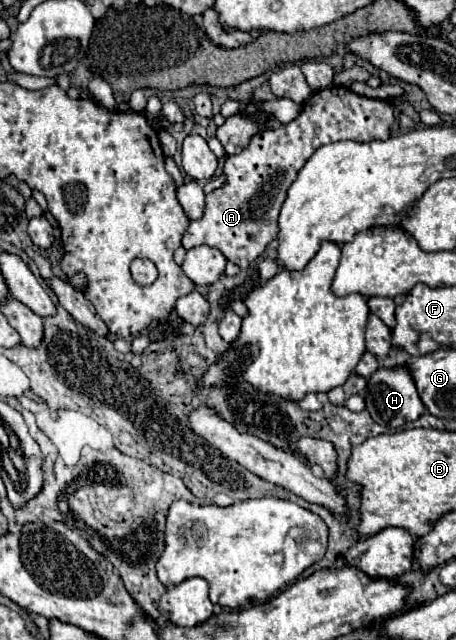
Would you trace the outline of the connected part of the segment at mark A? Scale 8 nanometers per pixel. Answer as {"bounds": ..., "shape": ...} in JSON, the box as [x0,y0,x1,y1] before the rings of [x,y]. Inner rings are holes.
{"bounds":[183,87,395,269],"shape":[[[327,87],[321,91],[315,91],[303,105],[303,111],[299,113],[297,119],[291,123],[279,127],[279,129],[269,129],[259,135],[255,135],[239,155],[227,155],[225,165],[223,165],[223,175],[227,183],[211,193],[205,195],[205,209],[203,217],[197,221],[189,223],[189,229],[183,235],[183,247],[191,249],[197,245],[209,245],[219,249],[229,261],[239,265],[241,269],[247,269],[251,261],[255,261],[265,247],[277,239],[277,217],[279,209],[285,201],[289,185],[295,181],[297,171],[305,165],[305,161],[313,155],[317,147],[323,147],[327,143],[335,141],[387,141],[389,139],[389,129],[395,123],[393,117],[393,105],[389,101],[381,99],[367,99],[357,93],[353,93],[347,87]]]}

